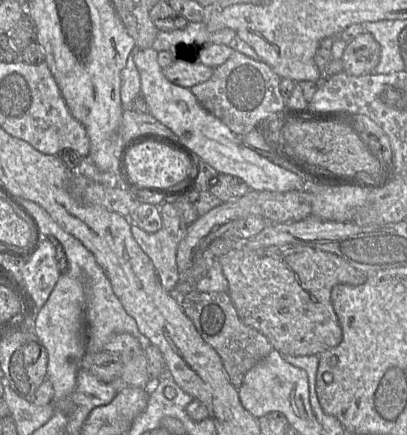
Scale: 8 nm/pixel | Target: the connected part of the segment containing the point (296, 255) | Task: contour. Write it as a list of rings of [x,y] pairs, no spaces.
[[[282,244],[261,248],[235,245],[217,259],[228,282],[228,294],[240,320],[261,332],[280,354],[320,355],[336,347],[343,337],[338,316],[331,302],[331,290],[338,284],[362,285],[367,273],[352,267],[336,254],[303,244]]]

